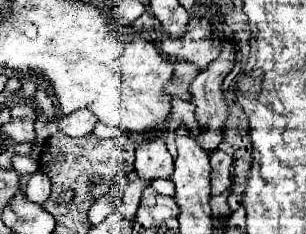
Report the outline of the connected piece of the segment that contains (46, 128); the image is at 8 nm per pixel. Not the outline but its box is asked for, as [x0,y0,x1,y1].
[34,118,58,144]

